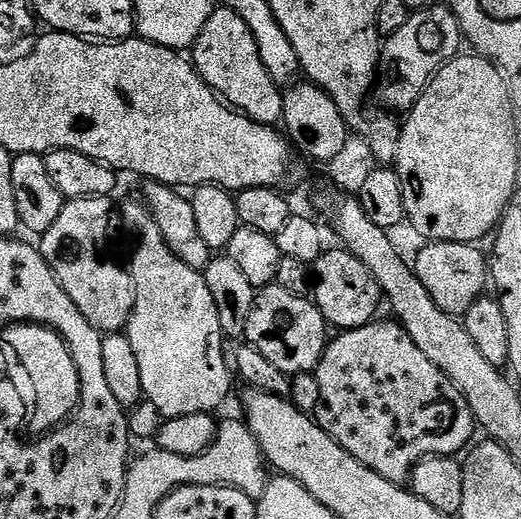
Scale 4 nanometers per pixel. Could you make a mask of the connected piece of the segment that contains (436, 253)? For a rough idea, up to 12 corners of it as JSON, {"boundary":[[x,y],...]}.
{"boundary":[[428,242],[414,269],[430,300],[463,316],[485,293],[479,245]]}

